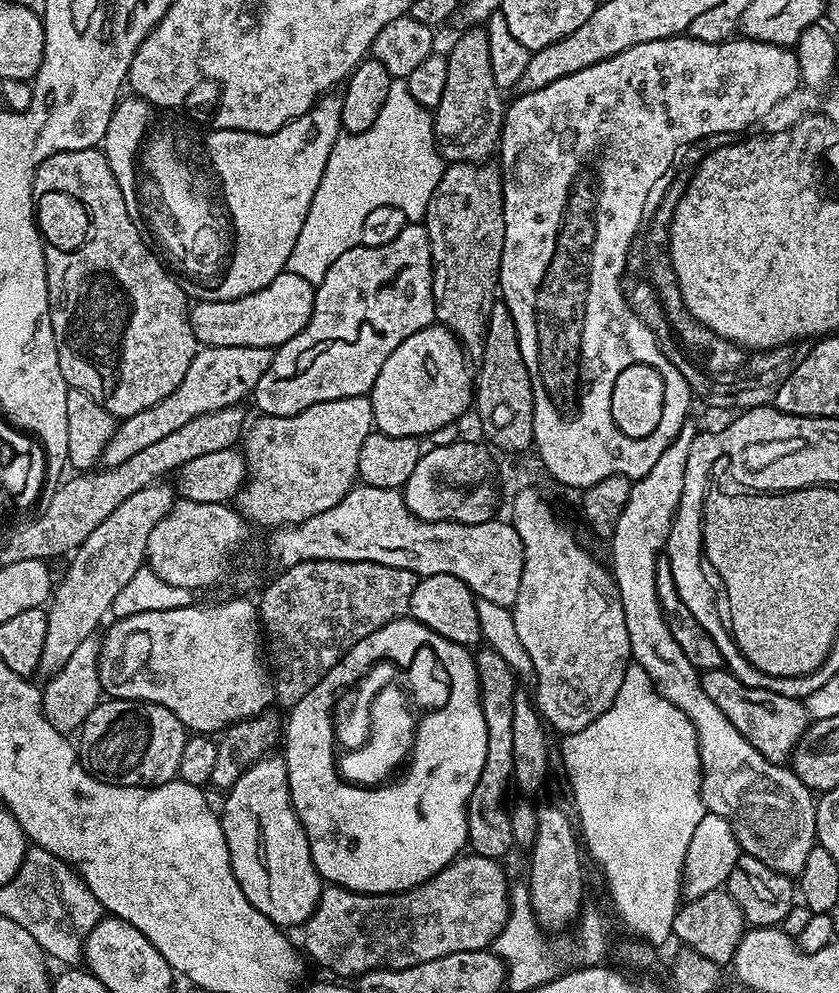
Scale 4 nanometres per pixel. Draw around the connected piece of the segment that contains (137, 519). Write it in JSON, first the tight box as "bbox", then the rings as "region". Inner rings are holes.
{"bbox":[38,487,174,678],"region":[[[158,487],[142,488],[131,495],[71,553],[68,561],[72,561],[64,577],[61,580],[59,577],[46,608],[46,642],[42,645],[38,669],[41,677],[51,678],[58,674],[62,666],[66,666],[70,654],[74,654],[82,642],[93,639],[95,632],[92,631],[100,623],[105,623],[104,615],[112,612],[112,603],[118,590],[122,590],[122,586],[134,578],[137,570],[145,567],[150,530],[158,526],[160,519],[172,509],[174,503],[173,489]]]}

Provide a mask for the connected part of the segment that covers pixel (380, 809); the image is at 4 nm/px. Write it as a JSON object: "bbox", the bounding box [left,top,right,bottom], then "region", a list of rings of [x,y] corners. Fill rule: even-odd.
{"bbox":[282,618,487,894],"region":[[[411,618],[392,620],[355,644],[320,679],[318,686],[314,686],[314,690],[310,690],[310,694],[306,694],[306,698],[294,705],[287,715],[286,731],[282,736],[282,759],[288,765],[288,789],[292,795],[292,808],[304,828],[312,861],[321,881],[370,894],[409,892],[436,876],[465,851],[468,844],[466,805],[482,774],[487,750],[487,726],[480,705],[476,661],[465,645],[450,642]],[[344,684],[398,686],[404,700],[404,712],[410,718],[410,726],[442,728],[440,734],[442,740],[448,740],[448,754],[418,758],[408,778],[390,790],[380,790],[380,796],[366,796],[358,790],[342,786],[342,778],[338,778],[338,772],[332,772],[330,768],[330,738],[326,716],[334,692]]]}

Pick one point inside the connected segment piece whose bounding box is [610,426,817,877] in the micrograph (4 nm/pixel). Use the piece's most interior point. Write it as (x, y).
(772, 814)

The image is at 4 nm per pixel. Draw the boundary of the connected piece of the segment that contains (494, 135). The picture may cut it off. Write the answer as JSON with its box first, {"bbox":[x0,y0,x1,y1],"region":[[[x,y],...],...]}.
{"bbox":[433,27,506,163],"region":[[[485,27],[468,28],[459,33],[452,50],[447,51],[446,85],[433,113],[433,128],[442,157],[449,163],[479,163],[489,159],[497,149],[501,130],[504,128],[506,106],[502,102],[502,90],[494,82],[493,67],[490,66],[490,44]]]}

